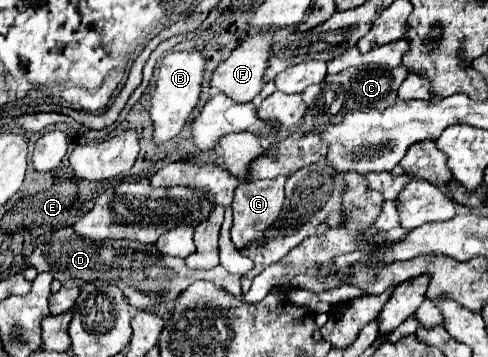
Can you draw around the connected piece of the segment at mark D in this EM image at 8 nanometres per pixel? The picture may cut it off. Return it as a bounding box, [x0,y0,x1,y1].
[26,228,242,308]

